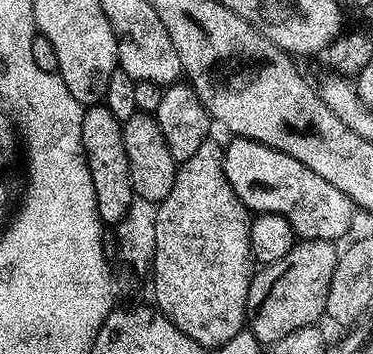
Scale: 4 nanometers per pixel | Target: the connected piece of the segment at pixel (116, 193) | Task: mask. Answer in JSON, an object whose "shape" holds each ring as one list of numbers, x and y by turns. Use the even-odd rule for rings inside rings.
{"shape":[[100,102,84,107,81,142,83,143,83,157,87,159,89,178,93,180,97,214,104,225,116,226,125,218,133,193,129,182,129,158,125,158,123,126,120,120,113,118,106,103]]}

